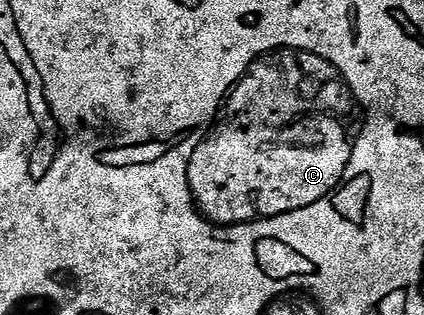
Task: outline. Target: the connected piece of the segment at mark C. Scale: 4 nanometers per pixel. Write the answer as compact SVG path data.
M277 43L273 47L265 47L265 51L257 51L245 67L221 91L221 99L217 99L217 107L213 107L213 119L209 119L209 127L201 131L201 139L197 139L197 147L189 151L189 163L185 163L185 187L189 187L189 203L193 207L197 219L213 227L214 233L224 237L237 231L237 227L257 227L257 223L273 223L273 219L285 219L285 215L297 215L297 211L309 211L309 207L317 207L317 203L325 203L325 199L333 199L341 187L345 187L349 179L349 167L353 167L353 159L357 159L357 147L361 147L361 139L369 135L369 107L361 103L361 95L357 95L357 87L349 83L349 75L329 59L329 55L321 55L321 51L313 51L313 47L297 47L297 43Z

